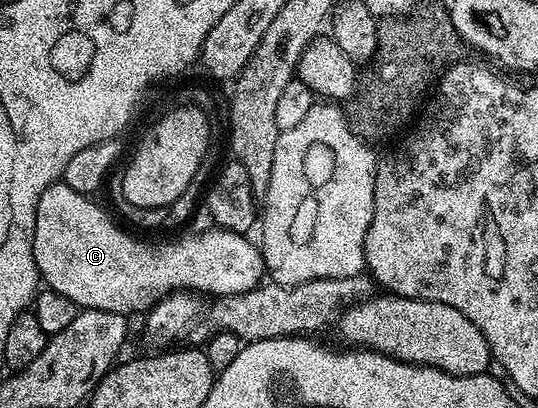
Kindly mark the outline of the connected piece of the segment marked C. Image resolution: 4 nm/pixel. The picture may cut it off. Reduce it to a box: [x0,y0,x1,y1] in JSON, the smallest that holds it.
[33,184,265,314]

